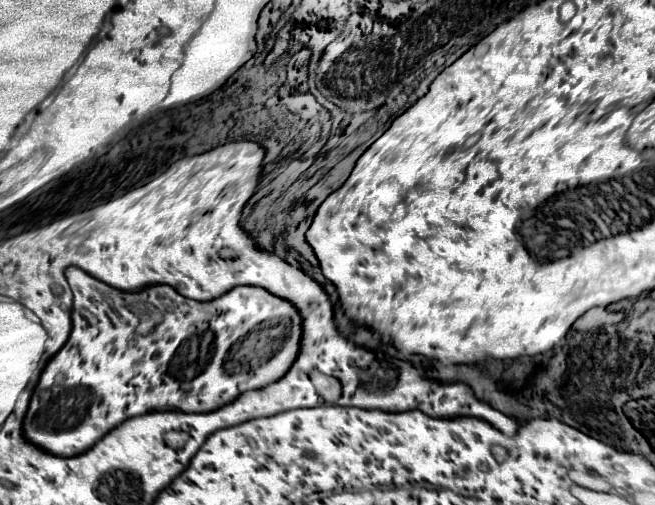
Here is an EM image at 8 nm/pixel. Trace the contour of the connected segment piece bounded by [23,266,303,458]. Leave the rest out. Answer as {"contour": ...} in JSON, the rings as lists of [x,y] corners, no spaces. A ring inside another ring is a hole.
{"contour":[[[69,266],[65,268],[65,278],[73,292],[73,312],[71,312],[71,334],[65,346],[51,356],[47,366],[43,368],[39,382],[33,390],[27,414],[23,418],[23,436],[33,446],[41,448],[59,458],[71,458],[87,452],[97,440],[101,440],[107,432],[117,428],[121,422],[147,414],[153,410],[179,410],[179,412],[213,412],[229,402],[233,402],[241,392],[263,388],[265,384],[273,384],[289,372],[293,360],[297,360],[301,352],[301,336],[303,336],[303,318],[297,308],[263,288],[257,286],[237,286],[223,296],[197,302],[177,294],[171,286],[151,284],[139,292],[123,292],[117,290],[81,268]],[[149,302],[161,310],[163,322],[151,330],[147,336],[137,334],[137,316],[129,310],[129,304]],[[279,320],[287,322],[287,340],[279,340],[277,352],[265,362],[265,372],[245,372],[233,374],[225,366],[231,348],[247,336],[251,330],[259,328],[265,322]]]}

